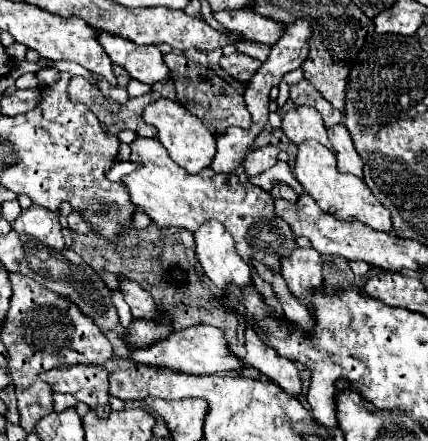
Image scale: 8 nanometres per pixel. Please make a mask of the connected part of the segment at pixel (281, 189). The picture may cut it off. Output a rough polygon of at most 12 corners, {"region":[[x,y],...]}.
{"region":[[275,184],[273,198],[297,200],[297,192],[287,184]]}

